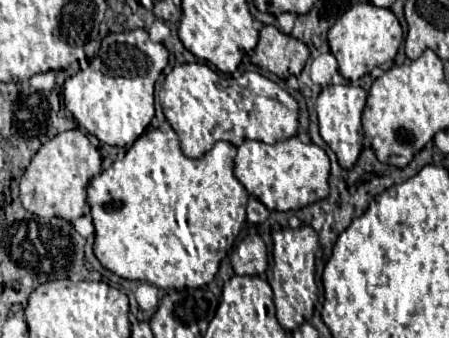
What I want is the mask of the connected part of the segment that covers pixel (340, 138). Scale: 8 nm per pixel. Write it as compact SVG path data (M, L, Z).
M329 85L321 91L317 99L321 137L331 147L331 151L337 155L337 161L343 169L351 169L357 163L361 147L363 147L361 111L365 107L365 99L367 99L367 93L355 85Z

